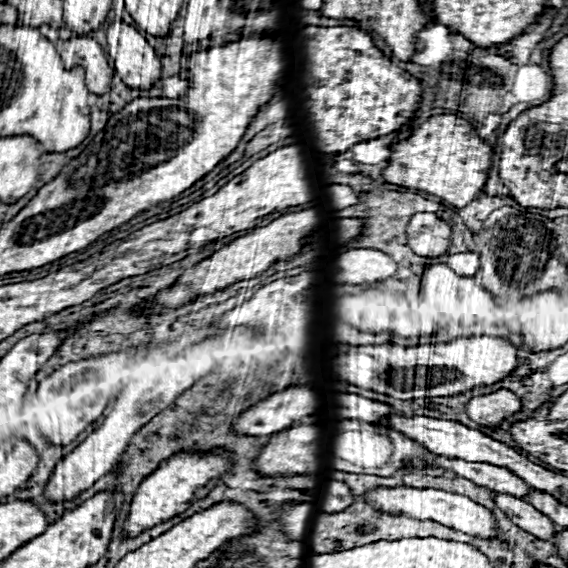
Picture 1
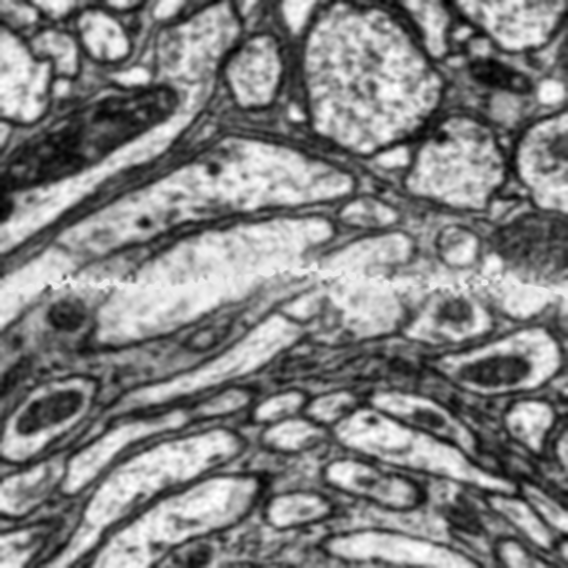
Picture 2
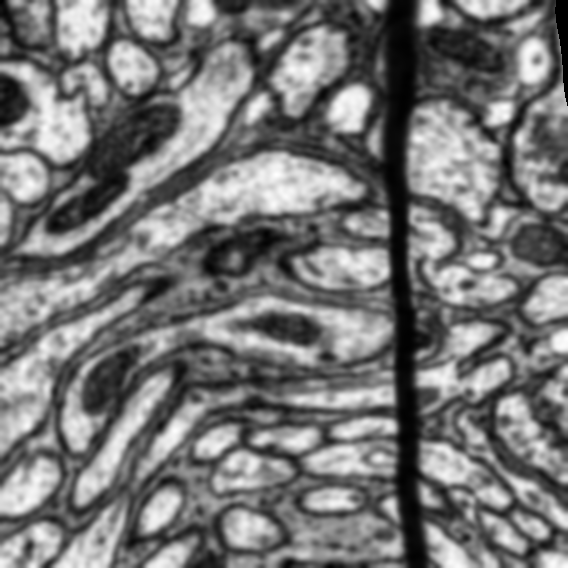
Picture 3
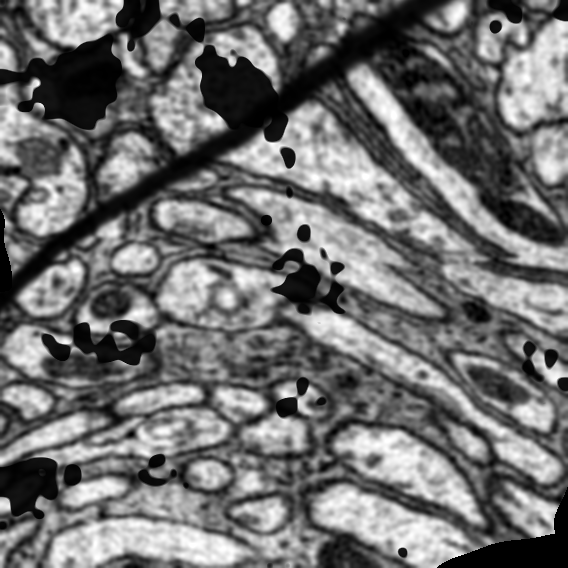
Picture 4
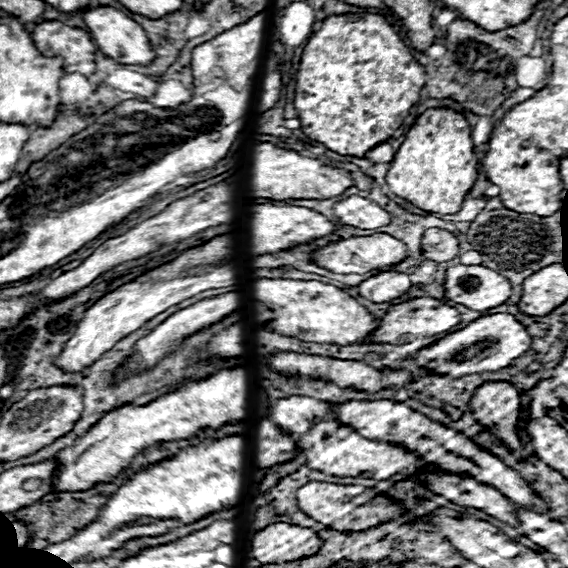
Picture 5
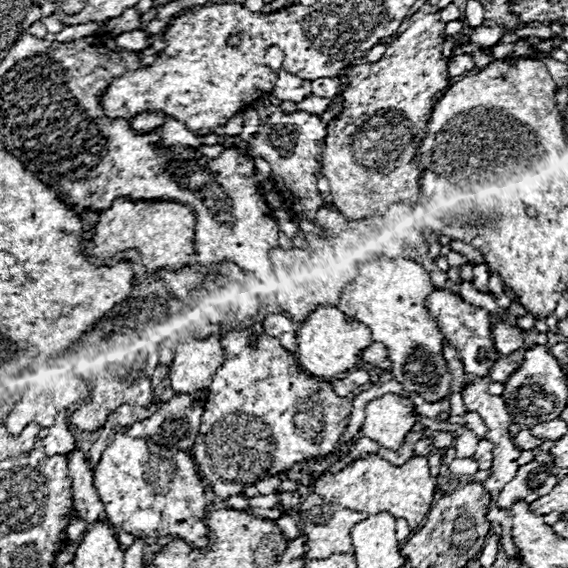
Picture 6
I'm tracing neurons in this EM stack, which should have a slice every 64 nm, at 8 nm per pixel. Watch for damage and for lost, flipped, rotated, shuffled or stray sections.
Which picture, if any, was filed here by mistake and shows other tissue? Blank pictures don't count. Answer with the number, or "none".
6

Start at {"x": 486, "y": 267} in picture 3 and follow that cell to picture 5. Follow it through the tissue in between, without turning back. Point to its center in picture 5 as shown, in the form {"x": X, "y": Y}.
{"x": 471, "y": 257}

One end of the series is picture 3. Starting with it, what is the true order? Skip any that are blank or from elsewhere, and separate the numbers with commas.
3, 1, 4, 2, 5

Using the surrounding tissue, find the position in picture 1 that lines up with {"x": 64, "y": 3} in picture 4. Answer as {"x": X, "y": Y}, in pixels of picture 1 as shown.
{"x": 501, "y": 0}

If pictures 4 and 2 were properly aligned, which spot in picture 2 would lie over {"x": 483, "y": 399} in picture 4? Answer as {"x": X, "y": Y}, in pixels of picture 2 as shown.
{"x": 78, "y": 419}

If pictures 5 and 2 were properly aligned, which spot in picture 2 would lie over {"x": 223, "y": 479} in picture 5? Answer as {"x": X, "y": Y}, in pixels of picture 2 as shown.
{"x": 191, "y": 458}

